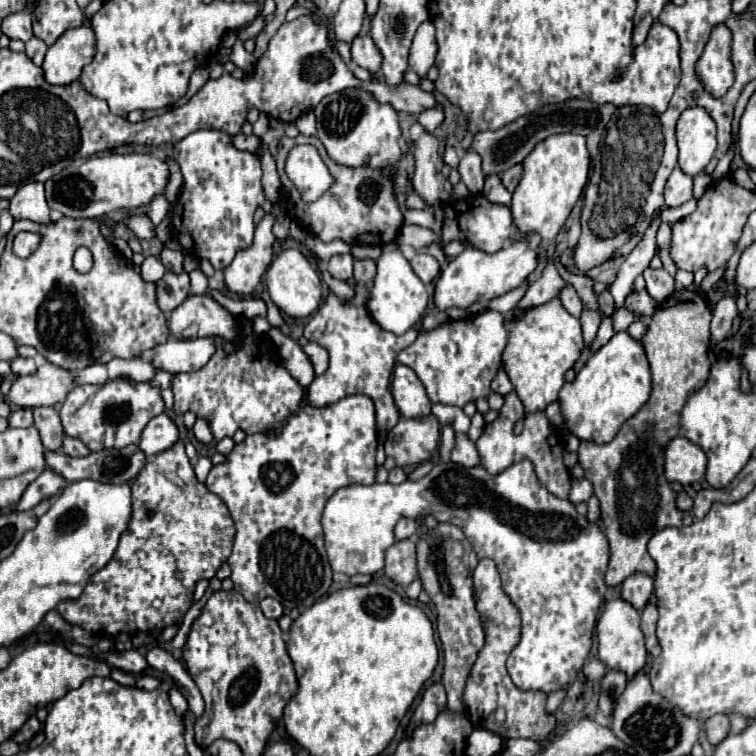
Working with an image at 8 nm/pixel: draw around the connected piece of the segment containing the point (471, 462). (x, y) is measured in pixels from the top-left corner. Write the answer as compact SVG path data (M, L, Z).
M456 434L454 436L456 444L452 448L452 462L460 464L460 466L478 466L480 458L478 458L478 450L474 446L474 442L468 438L468 434Z

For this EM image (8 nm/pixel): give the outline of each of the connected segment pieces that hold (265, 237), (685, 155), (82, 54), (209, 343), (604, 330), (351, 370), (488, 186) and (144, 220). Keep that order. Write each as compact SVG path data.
M274 204L274 214L266 214L254 230L254 242L246 250L238 250L230 266L224 268L224 282L232 294L250 296L258 286L262 274L272 262L274 234L272 224L280 212L280 204Z
M698 106L688 108L678 118L676 140L678 140L678 150L680 150L680 154L678 154L680 170L688 176L696 176L706 168L706 164L710 162L710 158L716 152L716 124L714 124L714 120L710 118L710 114L706 110L702 110Z
M90 26L66 30L46 52L42 70L46 82L68 86L80 78L80 72L94 58L94 32Z
M196 338L196 340L170 340L166 344L156 346L156 356L152 364L158 370L166 370L172 374L192 372L206 366L216 350L216 338Z
M602 318L600 330L598 330L598 334L596 334L596 338L594 338L592 346L590 346L590 352L594 354L594 352L596 352L598 348L602 348L612 336L614 336L614 330L612 330L612 322L610 322L610 318Z
M354 286L356 296L350 302L340 302L334 294L330 294L324 304L316 310L310 322L304 326L304 336L310 342L324 346L330 354L330 366L322 376L316 376L314 382L306 390L306 398L310 406L322 408L338 402L350 394L366 394L376 404L376 424L380 430L392 430L400 420L398 410L394 406L390 394L390 378L394 370L394 360L400 350L410 346L408 334L418 334L415 329L410 329L400 336L382 330L368 314L366 300L370 296L368 286Z
M488 174L484 178L484 196L494 204L504 204L504 206L508 206L512 200L512 194L502 186L498 174Z
M132 216L126 220L126 226L134 230L134 234L138 238L146 238L146 240L152 240L156 238L156 232L154 232L154 224L150 222L148 216Z

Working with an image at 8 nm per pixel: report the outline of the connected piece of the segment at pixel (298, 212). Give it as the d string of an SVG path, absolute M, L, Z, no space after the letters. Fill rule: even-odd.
M282 136L274 142L268 144L268 150L272 152L276 166L278 166L278 176L282 180L282 190L288 194L288 214L296 220L302 222L302 226L306 228L306 232L310 232L312 236L318 236L322 242L332 242L332 240L342 240L346 244L370 244L370 246L384 246L388 242L392 242L398 236L398 230L402 228L402 212L394 200L394 184L390 182L388 176L384 176L380 170L364 166L364 168L350 168L350 166L342 166L336 164L334 160L330 160L330 156L326 154L322 142L316 136L296 136L296 138L288 138ZM296 144L312 144L318 148L324 164L328 166L330 174L334 176L334 186L316 202L304 204L300 200L298 190L292 186L292 182L288 180L286 172L284 172L284 162L288 156L288 150Z

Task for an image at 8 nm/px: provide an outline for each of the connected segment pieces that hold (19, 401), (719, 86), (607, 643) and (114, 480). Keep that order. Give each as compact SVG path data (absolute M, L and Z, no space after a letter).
M44 364L32 376L16 376L6 400L22 408L54 406L56 402L64 402L66 394L74 388L72 380L72 372Z
M726 24L712 26L710 40L704 46L704 52L696 64L696 76L700 78L706 92L714 98L720 98L734 84L734 66L730 58L732 50L732 32Z
M616 598L606 602L596 624L596 636L598 636L598 656L608 668L620 670L628 678L632 678L636 672L644 668L648 652L644 648L644 634L640 630L640 614L626 600Z
M130 444L122 450L100 450L100 452L92 452L90 456L84 456L84 458L70 458L62 452L46 452L46 464L54 472L64 476L68 482L78 482L78 480L88 478L88 480L96 480L102 484L128 484L138 476L138 472L146 464L146 456L136 444Z

